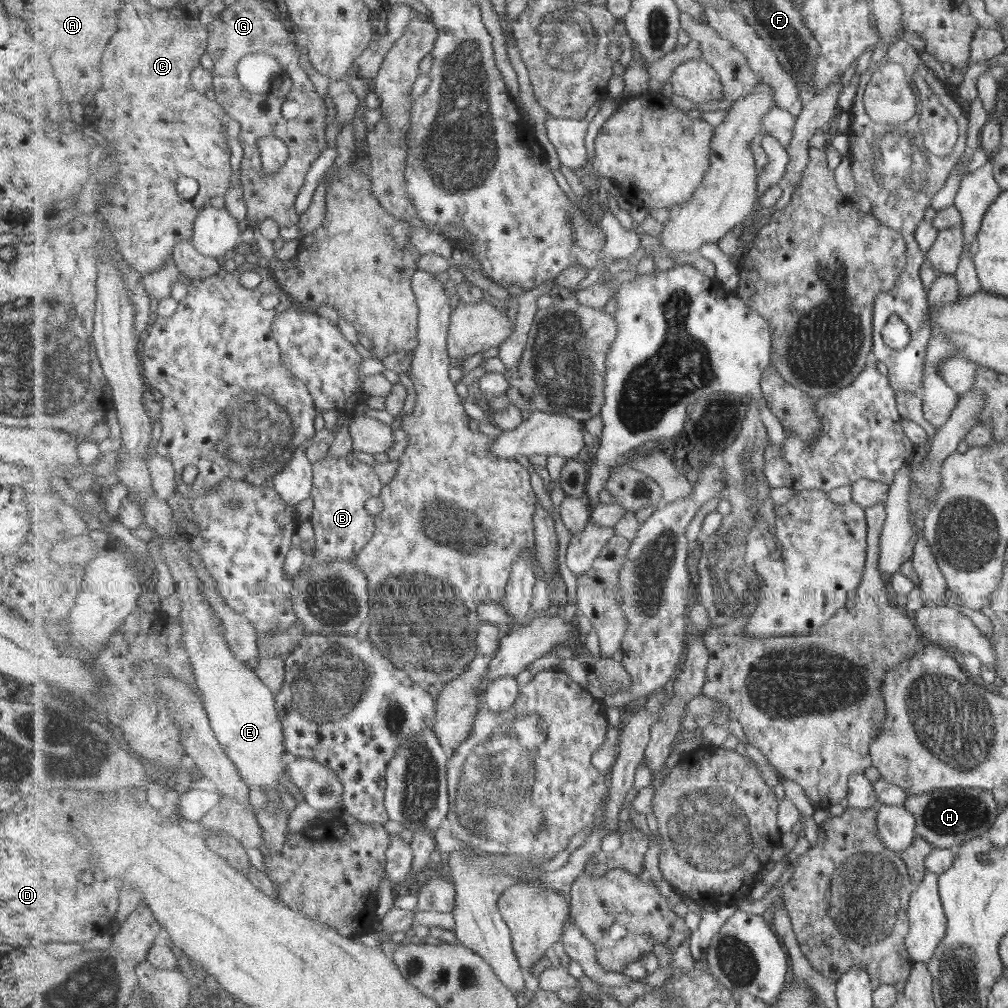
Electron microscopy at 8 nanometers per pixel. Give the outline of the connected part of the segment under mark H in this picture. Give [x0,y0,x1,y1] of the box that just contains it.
[903,788,1000,848]

